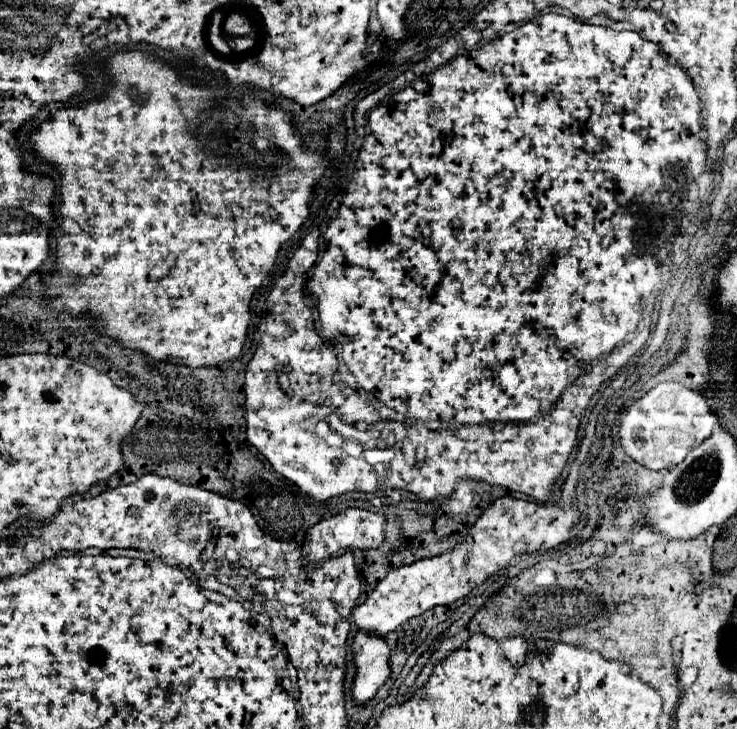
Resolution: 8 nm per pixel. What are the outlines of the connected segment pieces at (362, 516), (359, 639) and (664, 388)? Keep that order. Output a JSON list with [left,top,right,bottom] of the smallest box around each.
[[305,508,385,562],[351,630,391,704],[619,382,717,470]]

